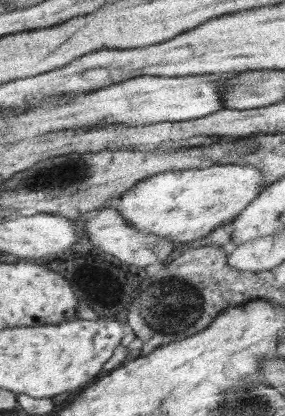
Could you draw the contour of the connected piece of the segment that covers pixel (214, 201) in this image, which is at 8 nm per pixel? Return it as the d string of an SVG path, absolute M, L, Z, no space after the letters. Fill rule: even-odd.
M227 163L167 170L135 182L119 196L121 199L115 210L133 227L182 245L207 236L221 223L231 221L259 194L263 182L265 177L255 165Z

